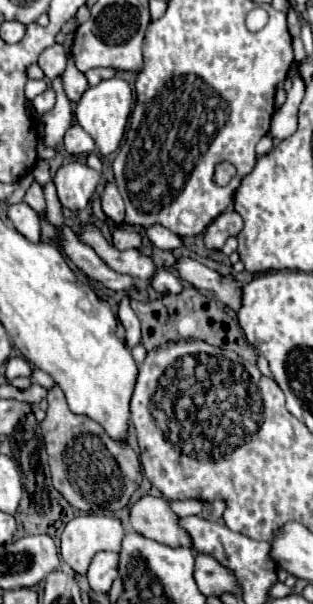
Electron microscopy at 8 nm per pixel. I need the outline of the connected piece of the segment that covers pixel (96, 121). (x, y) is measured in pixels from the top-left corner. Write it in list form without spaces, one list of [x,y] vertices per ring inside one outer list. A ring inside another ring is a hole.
[[[113,77],[113,79],[101,81],[95,87],[89,87],[83,93],[83,97],[79,99],[77,109],[75,109],[75,119],[93,137],[99,153],[109,155],[109,153],[117,151],[117,147],[123,139],[125,125],[127,125],[127,119],[131,115],[131,109],[133,109],[133,91],[131,91],[131,87],[127,85],[127,81],[123,81],[119,77]]]

